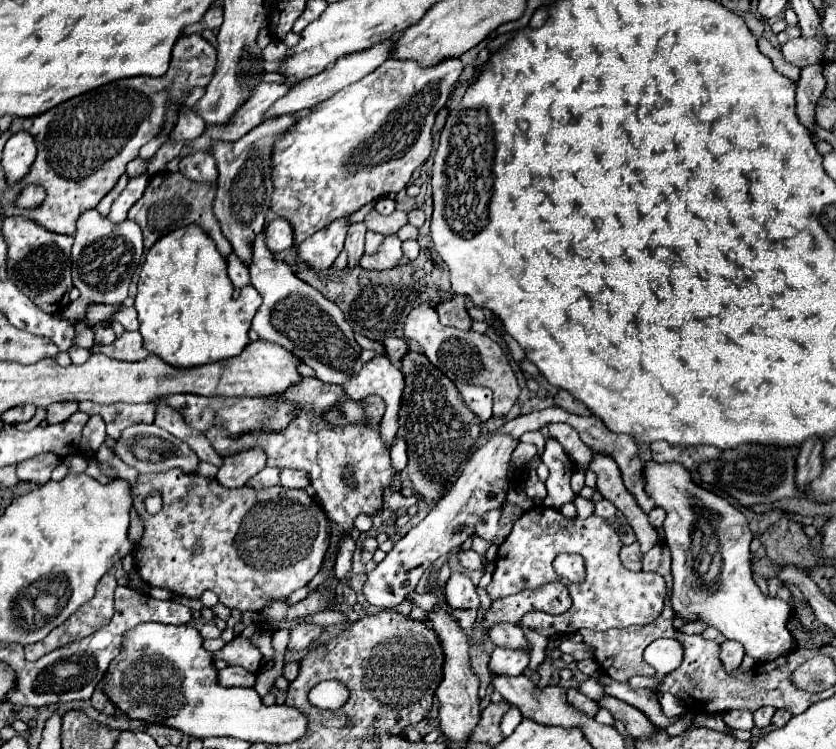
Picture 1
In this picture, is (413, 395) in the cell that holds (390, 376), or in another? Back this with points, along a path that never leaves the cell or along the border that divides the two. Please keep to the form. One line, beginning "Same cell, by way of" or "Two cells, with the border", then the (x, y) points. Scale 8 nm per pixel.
Two cells, with the border (397, 438), (397, 432), (399, 429), (398, 415), (401, 405), (401, 396), (403, 390), (405, 389), (405, 377), (404, 374), (401, 372), (399, 366)

